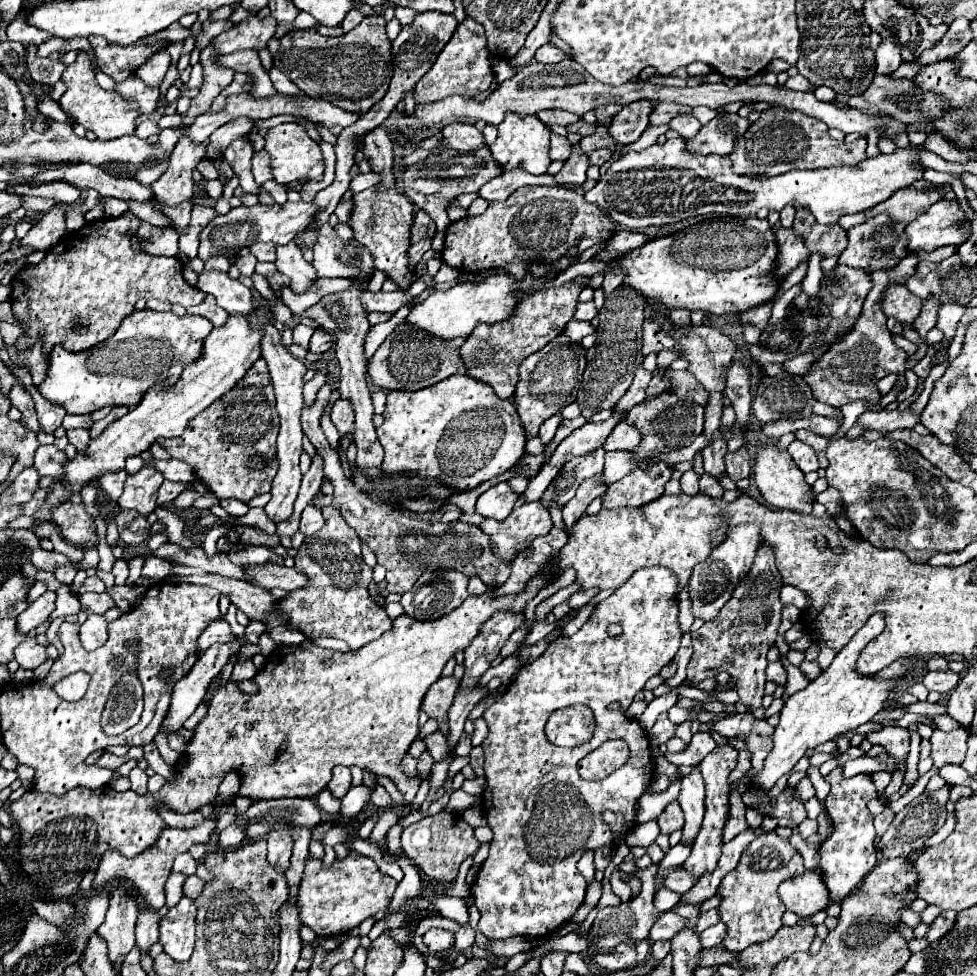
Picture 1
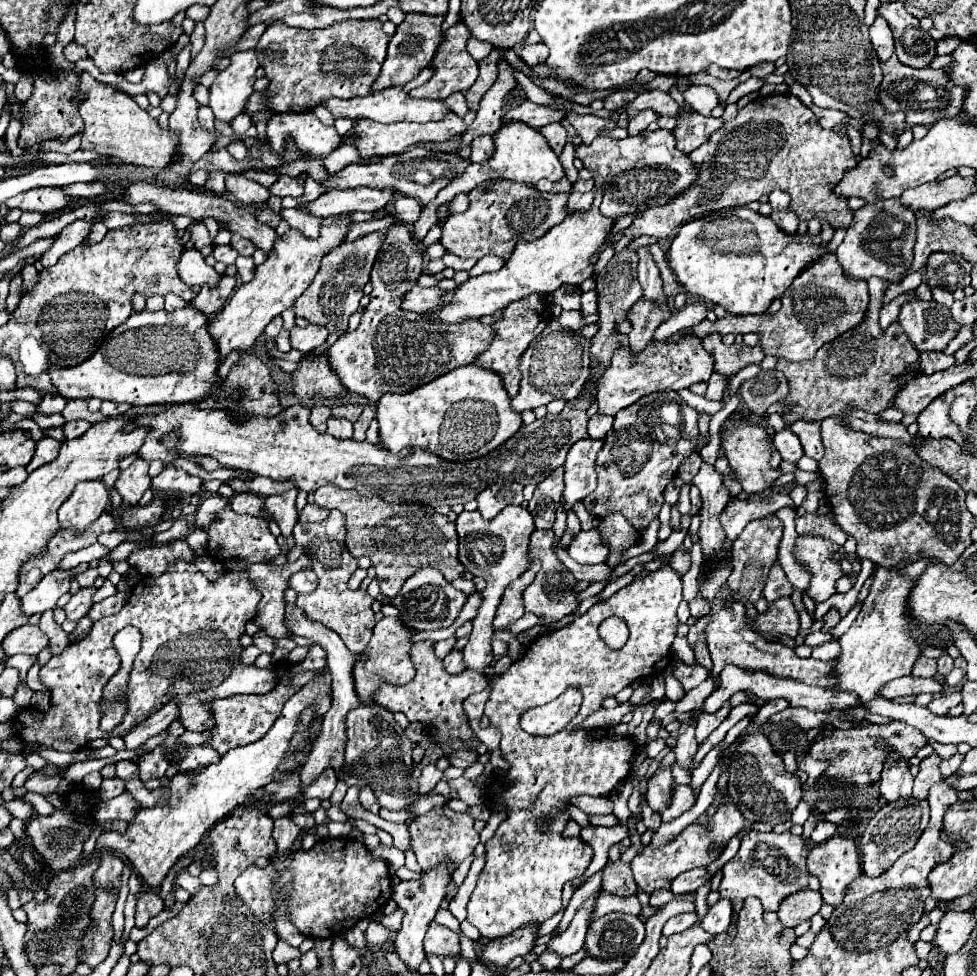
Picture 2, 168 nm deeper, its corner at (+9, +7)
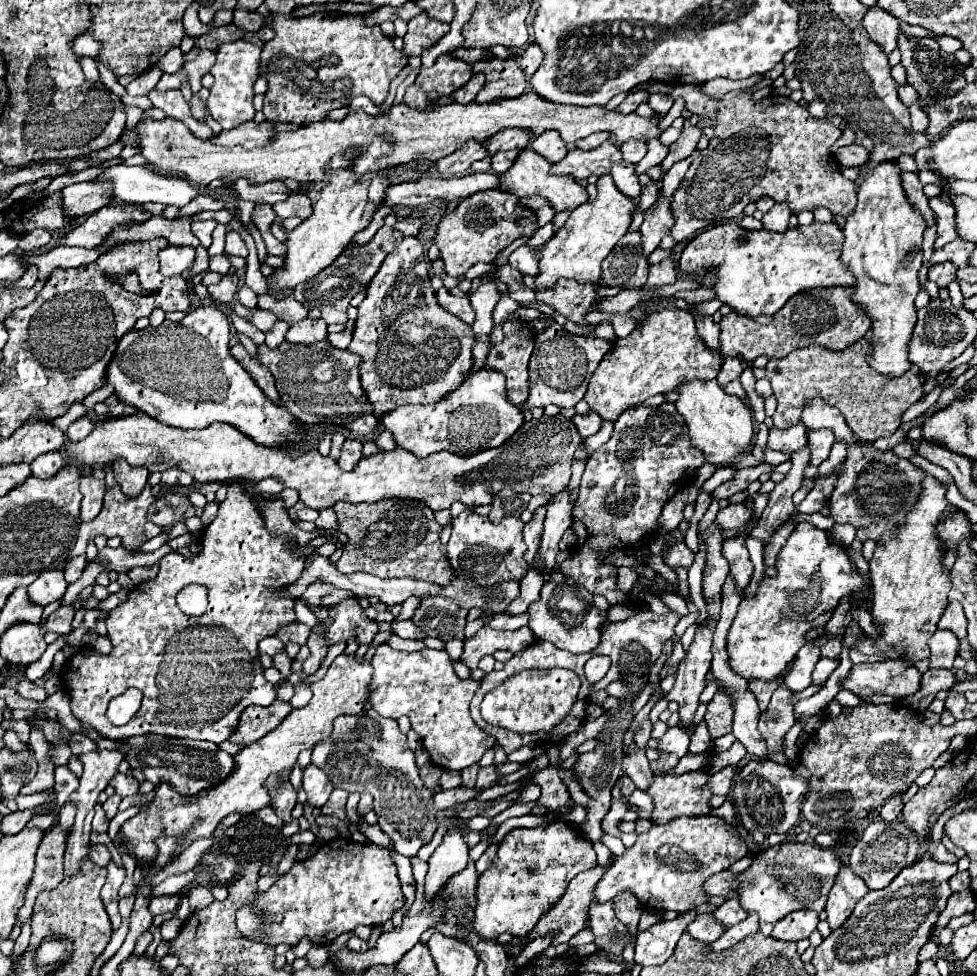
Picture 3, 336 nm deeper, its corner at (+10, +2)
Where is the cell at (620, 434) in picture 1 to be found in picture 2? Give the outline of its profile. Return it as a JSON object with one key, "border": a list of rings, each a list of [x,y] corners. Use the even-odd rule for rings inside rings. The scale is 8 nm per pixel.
{"border":[[[595,414],[589,418],[589,424],[587,424],[587,432],[591,438],[597,438],[597,440],[603,440],[605,434],[609,432],[613,424],[613,416],[605,416],[605,414]]]}

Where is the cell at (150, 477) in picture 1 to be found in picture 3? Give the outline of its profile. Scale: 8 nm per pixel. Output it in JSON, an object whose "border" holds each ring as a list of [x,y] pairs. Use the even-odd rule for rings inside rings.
{"border":[[[116,459],[112,463],[112,471],[114,471],[116,483],[120,485],[126,497],[136,497],[146,487],[148,471],[144,471],[144,467],[130,467],[124,459]]]}

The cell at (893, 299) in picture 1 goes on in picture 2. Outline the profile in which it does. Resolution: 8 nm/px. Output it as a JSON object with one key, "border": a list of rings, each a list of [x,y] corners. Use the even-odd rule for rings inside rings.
{"border":[[[933,300],[907,302],[901,308],[899,324],[919,352],[943,352],[959,332],[959,324],[953,320],[951,310]]]}

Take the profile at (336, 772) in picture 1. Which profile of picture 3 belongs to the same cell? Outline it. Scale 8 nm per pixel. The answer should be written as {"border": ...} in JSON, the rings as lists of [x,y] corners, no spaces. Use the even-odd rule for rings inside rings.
{"border":[[[310,763],[304,771],[304,791],[312,807],[322,807],[332,793],[332,783],[324,775],[324,771],[320,771],[316,765]]]}

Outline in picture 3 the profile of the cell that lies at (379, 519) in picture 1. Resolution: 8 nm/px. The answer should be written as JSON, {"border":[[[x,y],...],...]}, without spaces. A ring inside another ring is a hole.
{"border":[[[382,499],[378,503],[334,503],[338,529],[348,537],[342,557],[334,563],[342,573],[364,571],[380,579],[412,577],[446,585],[454,577],[454,569],[440,549],[442,525],[434,519],[434,511],[410,499]]]}

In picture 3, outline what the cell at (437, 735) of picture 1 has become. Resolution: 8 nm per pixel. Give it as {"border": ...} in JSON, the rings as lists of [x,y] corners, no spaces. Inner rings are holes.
{"border":[[[488,765],[488,767],[480,767],[478,771],[478,779],[476,779],[476,785],[478,787],[492,787],[494,783],[498,781],[498,775],[494,771],[494,765]]]}

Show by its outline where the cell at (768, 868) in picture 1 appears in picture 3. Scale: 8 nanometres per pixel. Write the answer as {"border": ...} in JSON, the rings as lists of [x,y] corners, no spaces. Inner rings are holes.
{"border":[[[796,841],[756,851],[752,859],[752,865],[740,873],[740,891],[736,893],[746,911],[760,913],[760,923],[776,923],[798,909],[814,909],[820,913],[842,863],[830,849]]]}

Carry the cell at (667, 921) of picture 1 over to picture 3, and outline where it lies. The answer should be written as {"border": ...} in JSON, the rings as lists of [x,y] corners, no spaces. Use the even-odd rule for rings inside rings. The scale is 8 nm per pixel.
{"border":[[[696,915],[696,919],[688,925],[686,931],[688,931],[694,939],[698,939],[698,941],[712,943],[714,939],[718,939],[718,937],[722,935],[724,927],[718,925],[712,915]]]}

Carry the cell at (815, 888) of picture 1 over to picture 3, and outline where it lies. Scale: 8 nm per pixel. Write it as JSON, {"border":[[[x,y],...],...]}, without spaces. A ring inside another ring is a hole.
{"border":[[[794,911],[792,915],[786,915],[774,925],[772,937],[782,939],[782,941],[806,939],[816,929],[818,921],[820,919],[816,911]]]}

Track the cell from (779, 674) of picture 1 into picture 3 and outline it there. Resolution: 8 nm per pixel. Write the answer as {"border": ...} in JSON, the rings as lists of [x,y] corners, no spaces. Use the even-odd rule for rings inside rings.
{"border":[[[704,719],[696,725],[696,733],[690,737],[690,753],[704,753],[712,749],[712,737],[708,735],[708,725]]]}

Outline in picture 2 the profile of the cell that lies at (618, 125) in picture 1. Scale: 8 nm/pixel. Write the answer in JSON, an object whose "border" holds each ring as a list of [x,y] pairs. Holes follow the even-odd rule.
{"border":[[[661,90],[643,92],[643,94],[639,94],[639,96],[635,98],[633,104],[627,104],[627,106],[625,106],[629,118],[633,116],[633,112],[643,110],[643,108],[651,108],[651,110],[655,110],[659,116],[677,116],[677,112],[679,112],[677,102],[675,102],[667,92],[661,92]]]}

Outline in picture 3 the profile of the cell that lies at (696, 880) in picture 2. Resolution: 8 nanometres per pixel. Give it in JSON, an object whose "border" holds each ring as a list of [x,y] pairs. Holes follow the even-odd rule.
{"border":[[[722,871],[704,881],[704,891],[706,895],[720,895],[724,899],[730,899],[730,897],[736,897],[734,893],[736,885],[738,885],[736,875],[730,871]]]}

